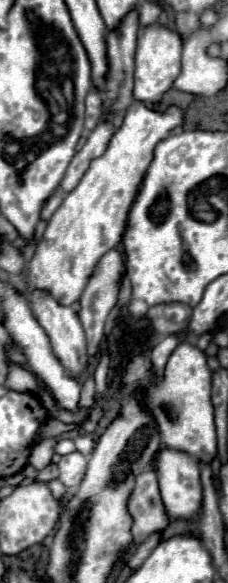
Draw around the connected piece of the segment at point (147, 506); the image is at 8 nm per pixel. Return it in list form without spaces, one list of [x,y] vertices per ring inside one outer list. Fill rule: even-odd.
[[[146,470],[136,478],[128,508],[134,518],[132,534],[136,544],[146,540],[148,534],[152,534],[154,530],[164,530],[170,524],[164,504],[160,500],[158,476],[154,474],[154,470]]]

